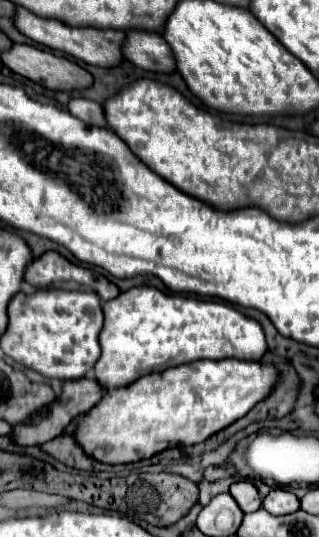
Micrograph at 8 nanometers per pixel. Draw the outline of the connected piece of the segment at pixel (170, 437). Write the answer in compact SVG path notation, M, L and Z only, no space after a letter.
M225 358L225 360L197 360L197 362L189 362L189 364L181 364L181 366L173 366L173 368L167 368L163 372L157 372L157 374L147 374L147 376L141 376L139 380L135 380L133 384L129 386L121 386L121 388L107 388L105 390L105 396L93 406L93 410L89 410L89 414L83 414L81 416L81 428L77 428L77 432L73 434L77 444L83 448L83 452L87 456L91 456L93 460L97 462L103 462L103 464L129 464L129 462L139 462L143 458L151 458L153 454L159 454L167 448L175 448L175 446L193 446L193 444L199 444L199 442L205 442L209 436L217 434L219 430L227 428L229 424L233 424L235 420L243 418L257 402L261 402L269 392L271 388L275 386L277 382L277 370L273 366L263 366L259 362L243 362L243 360L235 360L235 358Z

